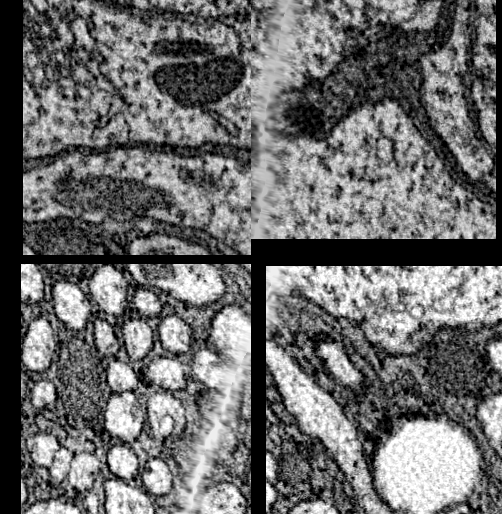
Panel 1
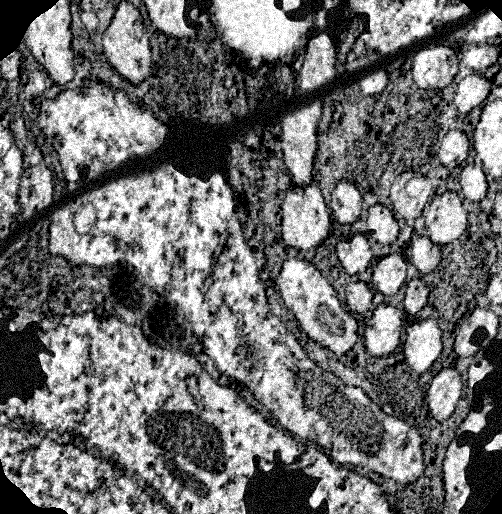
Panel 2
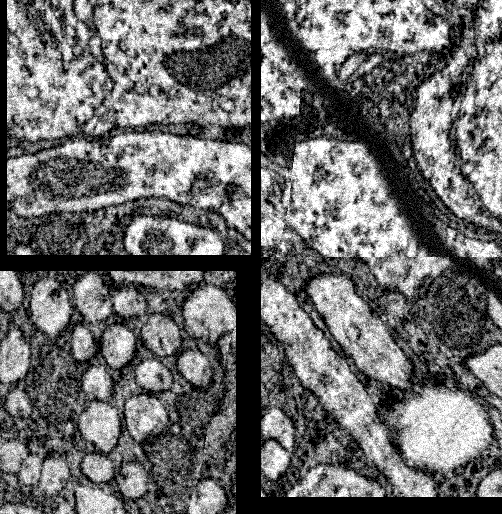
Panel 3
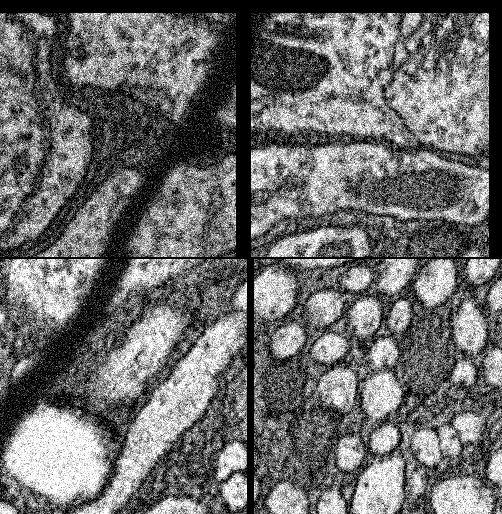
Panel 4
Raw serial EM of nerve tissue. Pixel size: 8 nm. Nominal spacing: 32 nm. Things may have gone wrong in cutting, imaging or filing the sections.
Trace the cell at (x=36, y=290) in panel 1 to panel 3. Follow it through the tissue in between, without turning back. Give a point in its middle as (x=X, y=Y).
(x=7, y=292)

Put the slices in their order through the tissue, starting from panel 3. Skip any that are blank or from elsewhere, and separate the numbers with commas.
3, 4, 2, 1

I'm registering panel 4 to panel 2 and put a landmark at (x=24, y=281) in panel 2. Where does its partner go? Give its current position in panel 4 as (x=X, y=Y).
(x=119, y=123)

